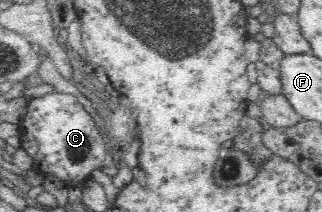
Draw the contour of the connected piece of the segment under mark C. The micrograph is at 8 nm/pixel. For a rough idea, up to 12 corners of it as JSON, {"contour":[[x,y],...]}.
{"contour":[[78,98],[30,99],[16,142],[54,186],[103,166],[100,128]]}

